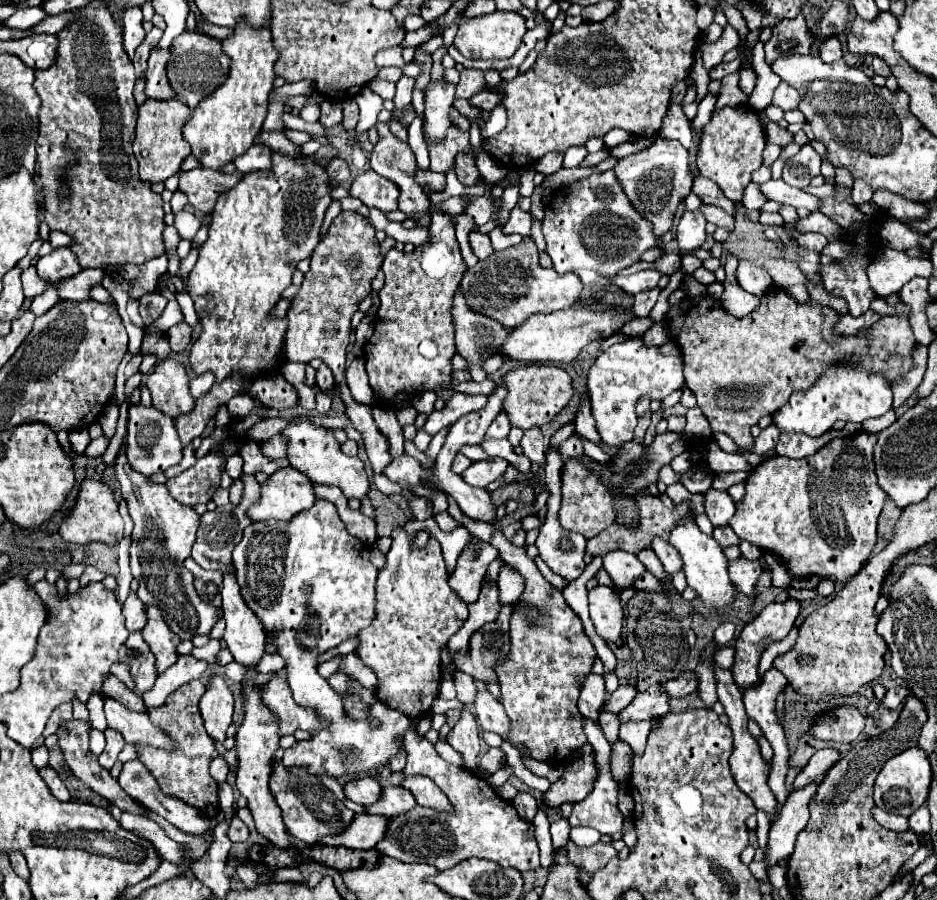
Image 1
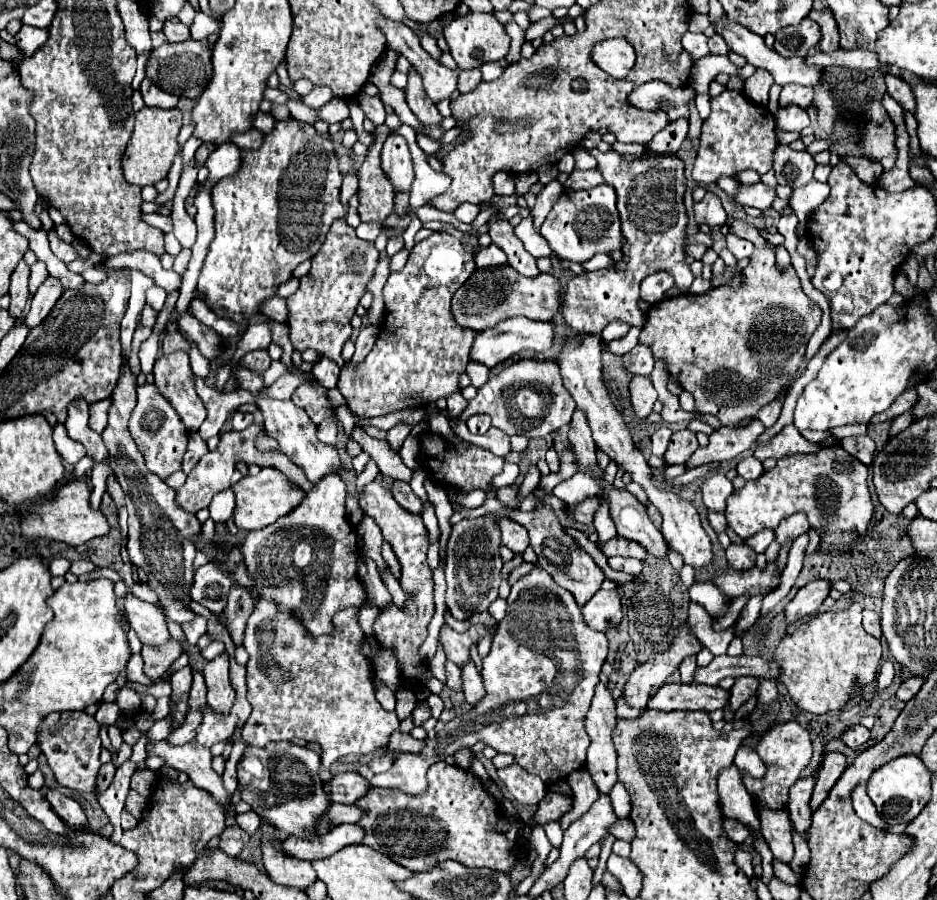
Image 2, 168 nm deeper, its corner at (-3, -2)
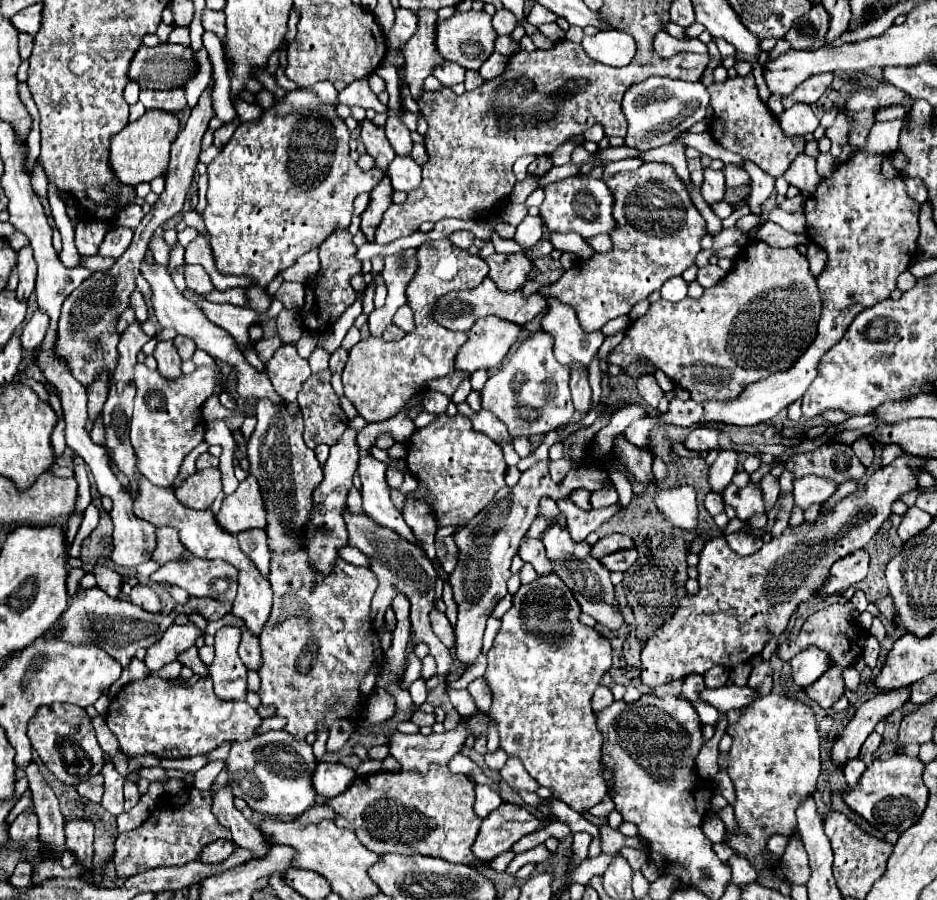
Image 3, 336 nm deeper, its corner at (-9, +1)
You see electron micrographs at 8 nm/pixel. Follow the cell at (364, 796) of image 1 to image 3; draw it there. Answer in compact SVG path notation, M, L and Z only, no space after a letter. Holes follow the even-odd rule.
M317 763L317 771L313 775L313 789L325 799L337 797L345 793L345 789L353 783L355 771L341 763Z

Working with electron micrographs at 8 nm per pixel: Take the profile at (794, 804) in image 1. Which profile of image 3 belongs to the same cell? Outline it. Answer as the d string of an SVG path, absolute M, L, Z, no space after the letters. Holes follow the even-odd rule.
M911 687L893 689L887 693L877 693L869 701L865 701L853 715L853 719L847 723L847 727L837 735L833 745L833 761L837 765L843 765L849 759L855 759L859 755L859 749L867 735L875 729L879 721L889 717L893 711L901 709L911 695Z

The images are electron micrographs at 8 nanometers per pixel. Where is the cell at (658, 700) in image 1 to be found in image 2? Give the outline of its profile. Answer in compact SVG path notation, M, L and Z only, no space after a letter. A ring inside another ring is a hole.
M663 684L647 702L647 710L717 710L729 700L729 692L703 684Z

